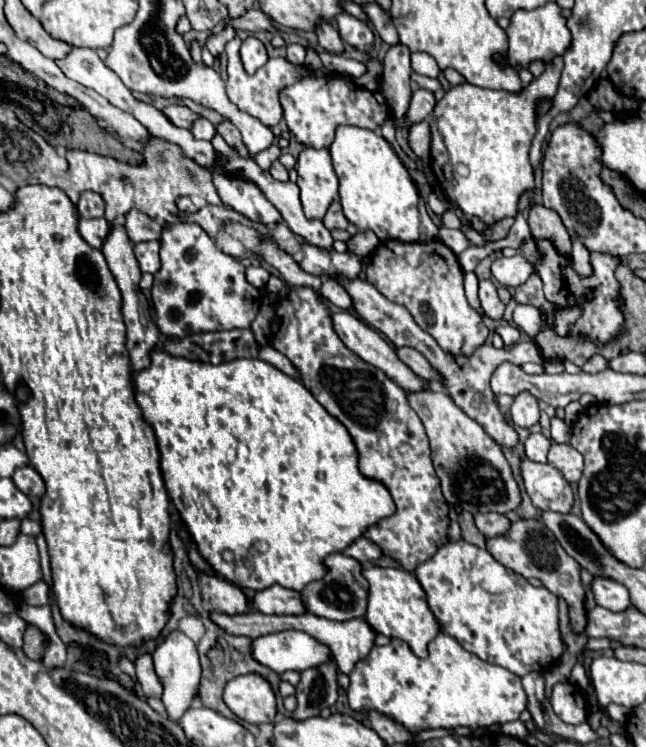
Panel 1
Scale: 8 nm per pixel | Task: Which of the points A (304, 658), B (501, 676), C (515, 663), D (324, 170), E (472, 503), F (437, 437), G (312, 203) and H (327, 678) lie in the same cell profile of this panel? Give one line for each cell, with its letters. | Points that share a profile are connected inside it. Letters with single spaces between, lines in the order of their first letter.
A
B
C
D G
E F
H

